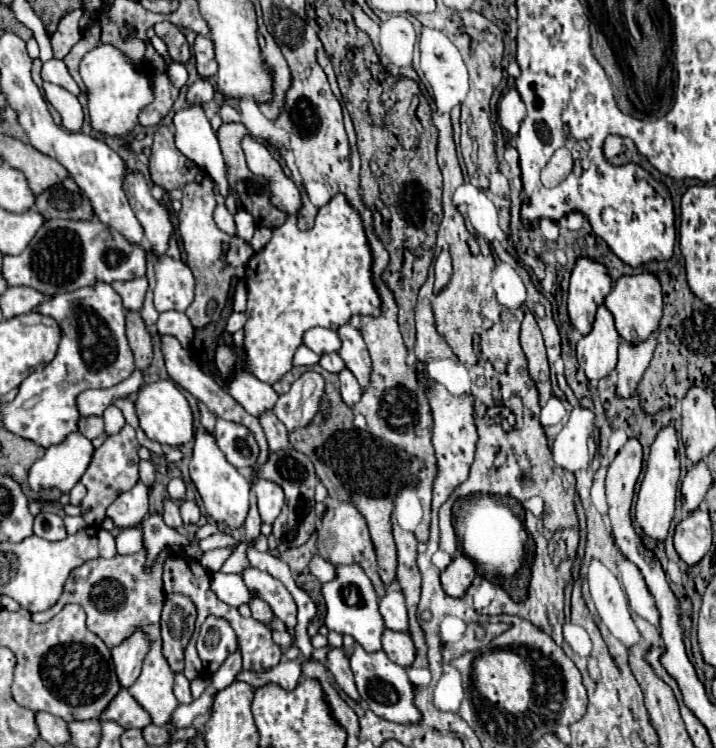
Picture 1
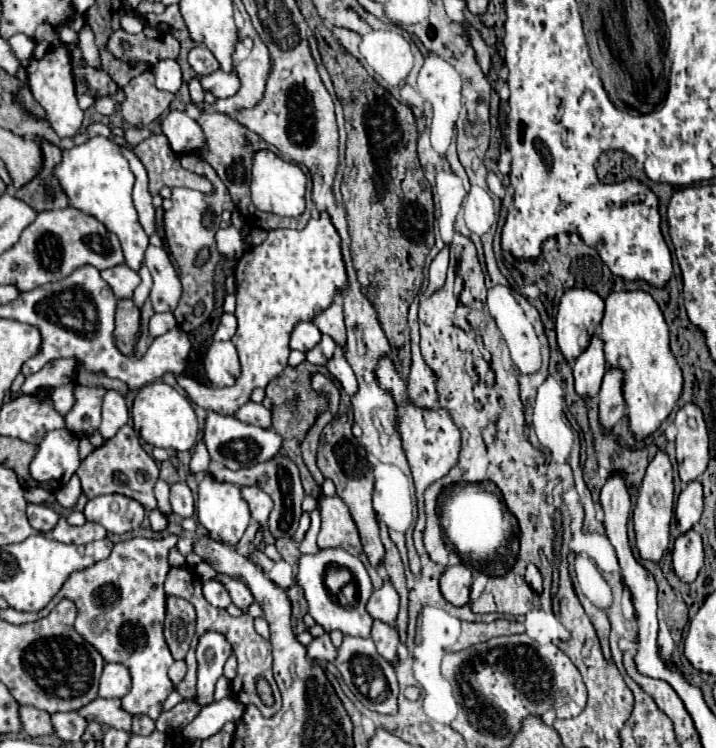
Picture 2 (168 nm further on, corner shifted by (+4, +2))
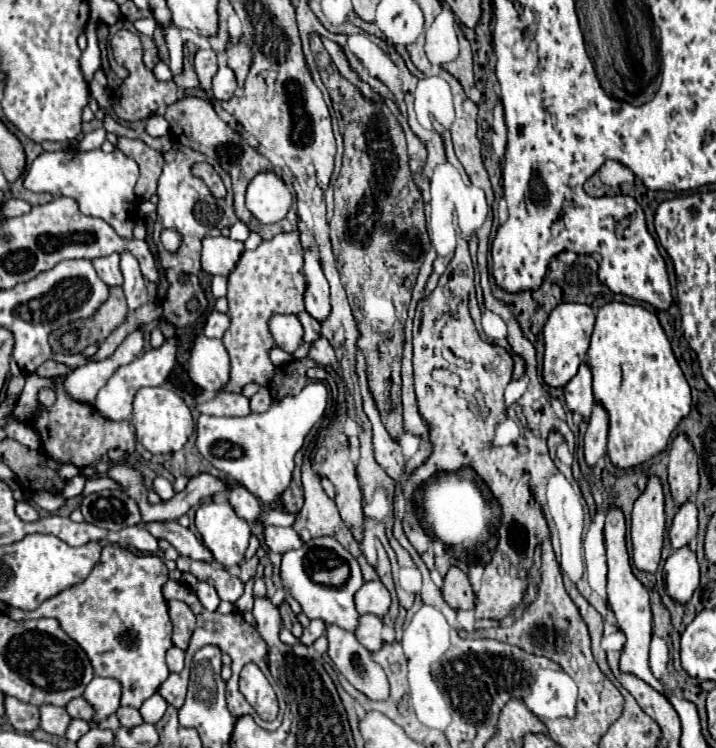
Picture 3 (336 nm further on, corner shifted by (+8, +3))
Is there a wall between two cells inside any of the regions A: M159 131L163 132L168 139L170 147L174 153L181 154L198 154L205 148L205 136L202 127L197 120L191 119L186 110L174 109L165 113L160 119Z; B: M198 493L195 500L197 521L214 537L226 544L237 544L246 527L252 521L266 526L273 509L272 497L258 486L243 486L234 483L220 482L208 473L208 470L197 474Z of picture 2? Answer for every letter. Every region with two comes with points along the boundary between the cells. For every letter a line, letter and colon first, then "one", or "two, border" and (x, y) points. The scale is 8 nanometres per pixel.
A: one
B: two, border (241, 488), (240, 494), (247, 503), (251, 519)

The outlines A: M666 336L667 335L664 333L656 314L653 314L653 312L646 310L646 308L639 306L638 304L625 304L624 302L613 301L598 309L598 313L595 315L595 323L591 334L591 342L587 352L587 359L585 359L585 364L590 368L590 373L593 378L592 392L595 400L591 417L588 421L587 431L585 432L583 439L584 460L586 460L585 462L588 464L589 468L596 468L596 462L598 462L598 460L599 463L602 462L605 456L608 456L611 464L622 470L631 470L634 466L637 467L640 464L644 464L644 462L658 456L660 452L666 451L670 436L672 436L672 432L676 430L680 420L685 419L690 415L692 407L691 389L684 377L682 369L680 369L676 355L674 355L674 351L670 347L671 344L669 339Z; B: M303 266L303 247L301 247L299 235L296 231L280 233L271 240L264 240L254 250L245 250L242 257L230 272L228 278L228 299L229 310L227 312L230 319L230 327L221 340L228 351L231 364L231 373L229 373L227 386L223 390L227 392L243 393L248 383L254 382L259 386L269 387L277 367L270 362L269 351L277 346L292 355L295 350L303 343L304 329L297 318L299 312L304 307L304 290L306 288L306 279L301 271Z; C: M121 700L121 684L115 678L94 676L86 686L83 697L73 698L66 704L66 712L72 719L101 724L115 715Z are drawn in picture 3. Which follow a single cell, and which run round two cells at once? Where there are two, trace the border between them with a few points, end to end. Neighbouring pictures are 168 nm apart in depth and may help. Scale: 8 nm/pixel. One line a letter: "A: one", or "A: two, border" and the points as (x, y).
A: two, border (595, 402), (607, 414), (606, 455)
B: two, border (296, 315), (294, 313), (274, 313), (267, 320), (269, 333), (275, 345)
C: two, border (83, 697), (93, 710), (91, 720)

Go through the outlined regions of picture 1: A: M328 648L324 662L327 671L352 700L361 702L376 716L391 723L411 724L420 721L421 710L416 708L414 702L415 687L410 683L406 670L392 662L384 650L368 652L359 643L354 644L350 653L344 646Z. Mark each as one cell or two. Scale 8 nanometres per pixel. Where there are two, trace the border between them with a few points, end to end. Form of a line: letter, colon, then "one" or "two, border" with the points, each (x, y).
A: two, border (348, 653), (349, 668), (360, 701)

